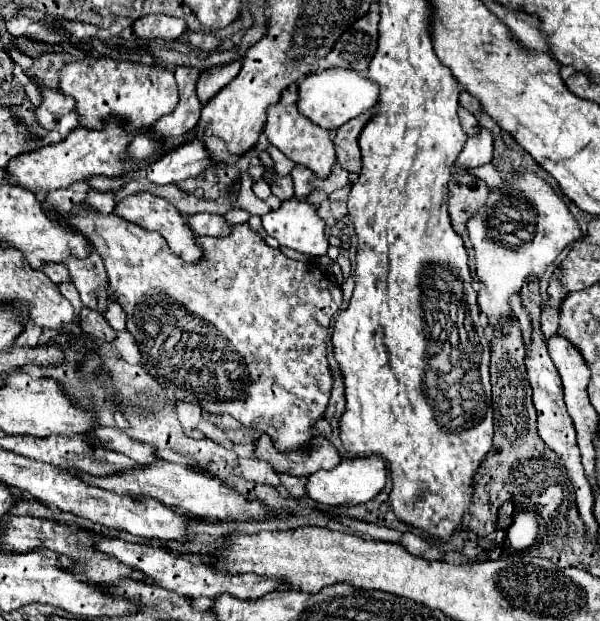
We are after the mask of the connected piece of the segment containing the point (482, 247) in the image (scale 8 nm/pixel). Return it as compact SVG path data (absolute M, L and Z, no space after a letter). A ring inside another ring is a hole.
M528 171L510 175L502 189L490 191L486 207L480 209L466 227L476 255L476 275L484 285L478 293L478 307L488 319L488 329L500 325L500 333L504 333L504 327L510 327L512 323L508 299L514 293L520 293L530 275L542 277L560 257L562 249L582 235L564 201L536 173ZM504 233L514 233L520 239L520 245L510 247L504 243L498 237ZM498 309L504 309L502 315L498 315Z

